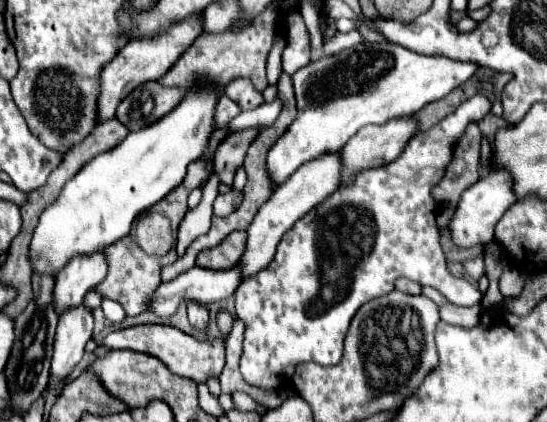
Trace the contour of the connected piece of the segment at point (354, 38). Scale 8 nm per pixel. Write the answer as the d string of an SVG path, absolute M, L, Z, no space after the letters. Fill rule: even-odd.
M351 31L351 33L337 33L333 39L329 39L329 41L325 41L325 45L323 45L323 53L325 55L333 55L333 53L337 53L337 51L341 51L341 49L347 49L347 47L353 47L353 45L357 45L357 43L361 43L363 41L363 37L359 35L359 31Z

